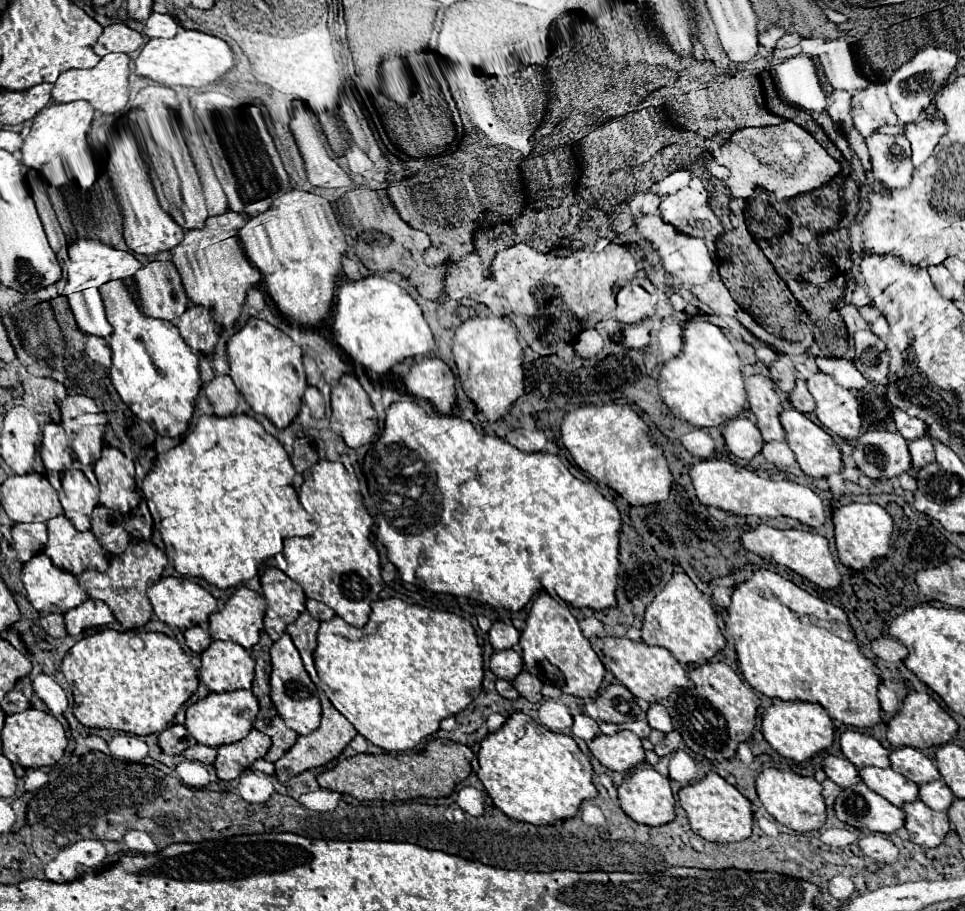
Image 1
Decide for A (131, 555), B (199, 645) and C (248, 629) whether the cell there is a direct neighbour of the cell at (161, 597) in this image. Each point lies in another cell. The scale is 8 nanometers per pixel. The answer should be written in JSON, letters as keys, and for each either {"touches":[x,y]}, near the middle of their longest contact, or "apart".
{"A":{"touches":[148,598]},"B":{"touches":[195,626]},"C":{"touches":[211,614]}}

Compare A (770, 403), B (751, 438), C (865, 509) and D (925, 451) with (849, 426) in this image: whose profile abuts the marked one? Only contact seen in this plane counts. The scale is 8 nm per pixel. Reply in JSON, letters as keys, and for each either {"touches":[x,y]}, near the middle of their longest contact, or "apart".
{"A":"apart","B":"apart","C":"apart","D":"apart"}

